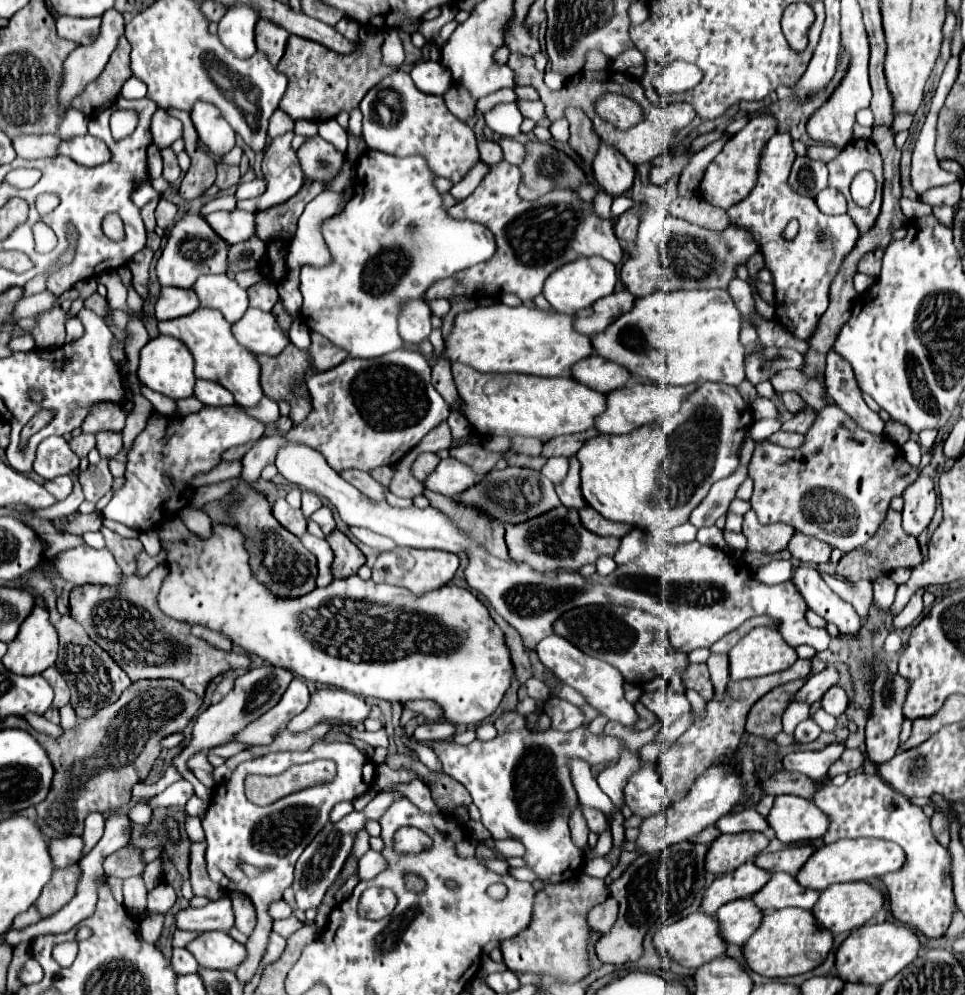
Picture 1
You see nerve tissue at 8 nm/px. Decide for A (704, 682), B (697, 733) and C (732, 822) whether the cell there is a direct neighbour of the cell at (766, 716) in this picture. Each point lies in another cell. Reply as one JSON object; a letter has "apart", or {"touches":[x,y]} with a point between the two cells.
{"A":"apart","B":{"touches":[765,694]},"C":"apart"}

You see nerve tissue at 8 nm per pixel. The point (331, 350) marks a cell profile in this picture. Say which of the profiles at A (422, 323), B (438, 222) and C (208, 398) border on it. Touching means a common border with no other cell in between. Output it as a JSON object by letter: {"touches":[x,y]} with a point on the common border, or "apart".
{"A":"apart","B":{"touches":[331,342]},"C":"apart"}

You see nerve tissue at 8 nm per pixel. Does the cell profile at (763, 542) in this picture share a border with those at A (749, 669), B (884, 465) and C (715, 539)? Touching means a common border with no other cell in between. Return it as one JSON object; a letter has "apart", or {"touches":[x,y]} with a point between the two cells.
{"A":"apart","B":{"touches":[771,523]},"C":"apart"}

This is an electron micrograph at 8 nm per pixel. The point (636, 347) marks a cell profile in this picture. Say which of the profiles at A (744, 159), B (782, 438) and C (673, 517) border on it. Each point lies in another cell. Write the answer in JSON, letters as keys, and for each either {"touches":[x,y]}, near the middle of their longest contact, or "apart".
{"A":"apart","B":"apart","C":{"touches":[718,383]}}

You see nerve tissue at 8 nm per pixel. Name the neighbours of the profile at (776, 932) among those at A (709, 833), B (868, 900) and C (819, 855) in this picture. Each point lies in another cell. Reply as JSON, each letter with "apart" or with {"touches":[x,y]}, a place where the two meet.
{"A":"apart","B":{"touches":[820,924]},"C":"apart"}

